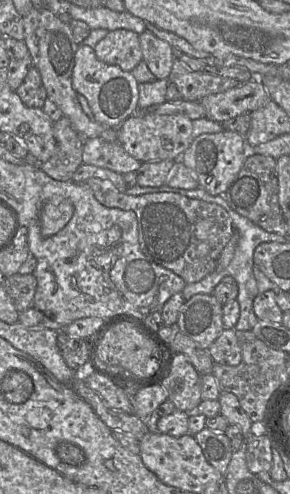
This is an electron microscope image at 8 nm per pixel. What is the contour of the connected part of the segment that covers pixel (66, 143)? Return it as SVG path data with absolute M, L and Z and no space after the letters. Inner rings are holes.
M65 116L53 123L53 134L56 141L53 155L47 161L37 164L49 177L58 181L70 181L83 163L84 138L74 130Z

